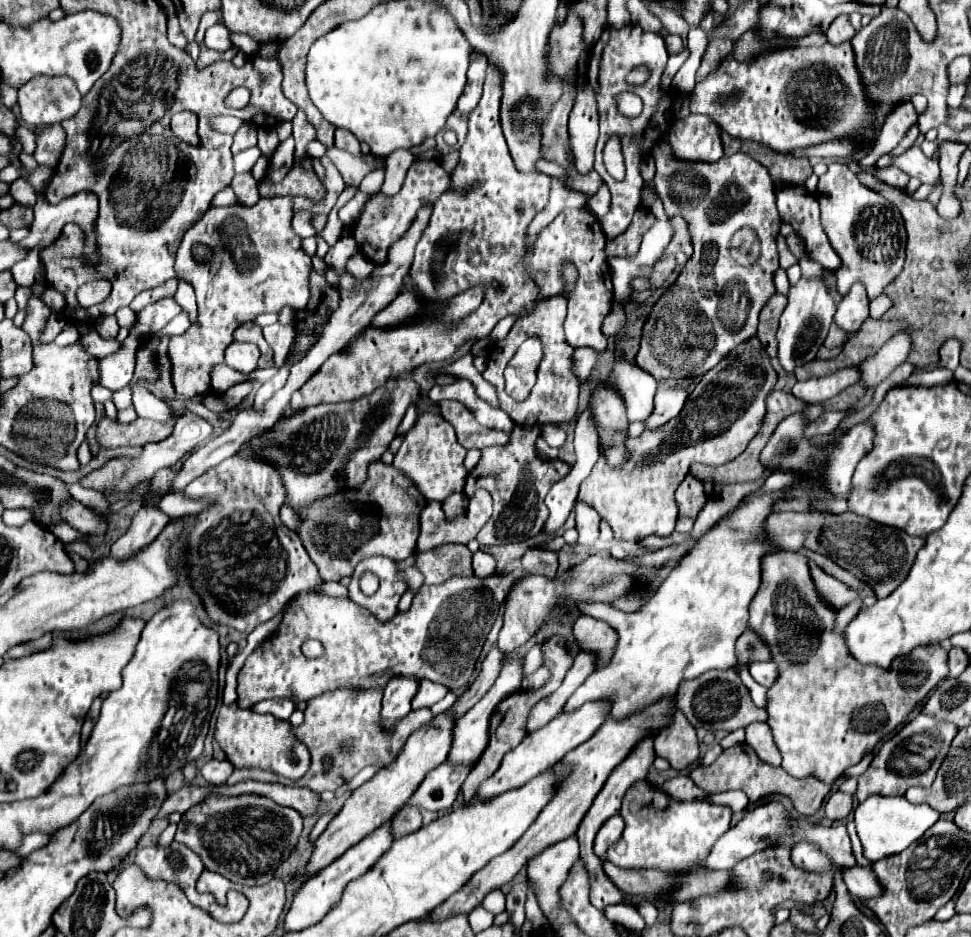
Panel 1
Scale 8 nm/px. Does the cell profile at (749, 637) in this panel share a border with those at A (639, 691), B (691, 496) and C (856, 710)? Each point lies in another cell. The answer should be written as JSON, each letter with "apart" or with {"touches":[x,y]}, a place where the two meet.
{"A":{"touches":[735,645]},"B":"apart","C":{"touches":[763,639]}}

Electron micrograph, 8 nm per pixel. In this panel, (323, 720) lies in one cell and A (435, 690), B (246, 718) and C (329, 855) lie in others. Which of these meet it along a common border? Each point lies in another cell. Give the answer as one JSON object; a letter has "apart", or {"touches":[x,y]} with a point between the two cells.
{"A":{"touches":[421,707]},"B":{"touches":[308,750]},"C":{"touches":[406,741]}}

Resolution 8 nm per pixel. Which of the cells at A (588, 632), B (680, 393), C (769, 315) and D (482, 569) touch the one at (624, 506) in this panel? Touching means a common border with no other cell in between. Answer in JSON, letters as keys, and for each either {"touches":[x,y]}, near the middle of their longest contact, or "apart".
{"A":"apart","B":{"touches":[677,414]},"C":{"touches":[762,347]},"D":"apart"}

